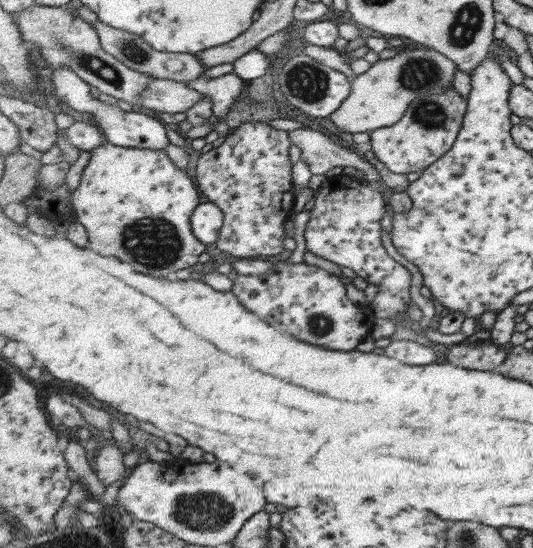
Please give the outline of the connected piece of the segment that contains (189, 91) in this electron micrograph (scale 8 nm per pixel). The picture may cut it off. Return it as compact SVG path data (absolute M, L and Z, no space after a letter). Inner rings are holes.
M152 78L150 85L141 96L140 105L156 112L188 112L194 104L202 100L202 92L186 83L170 80L170 78Z

